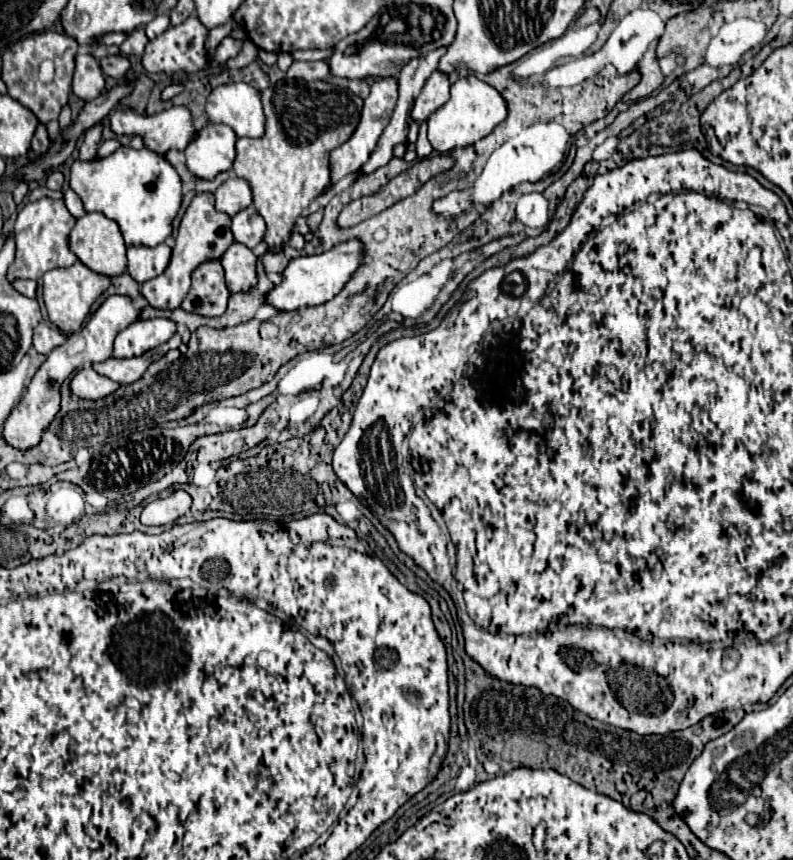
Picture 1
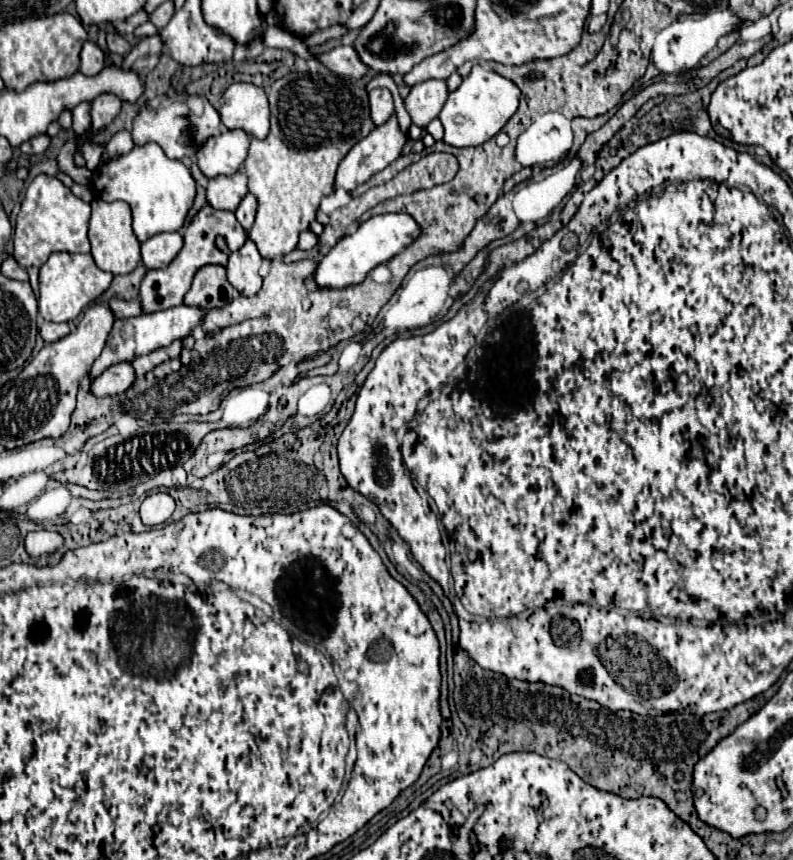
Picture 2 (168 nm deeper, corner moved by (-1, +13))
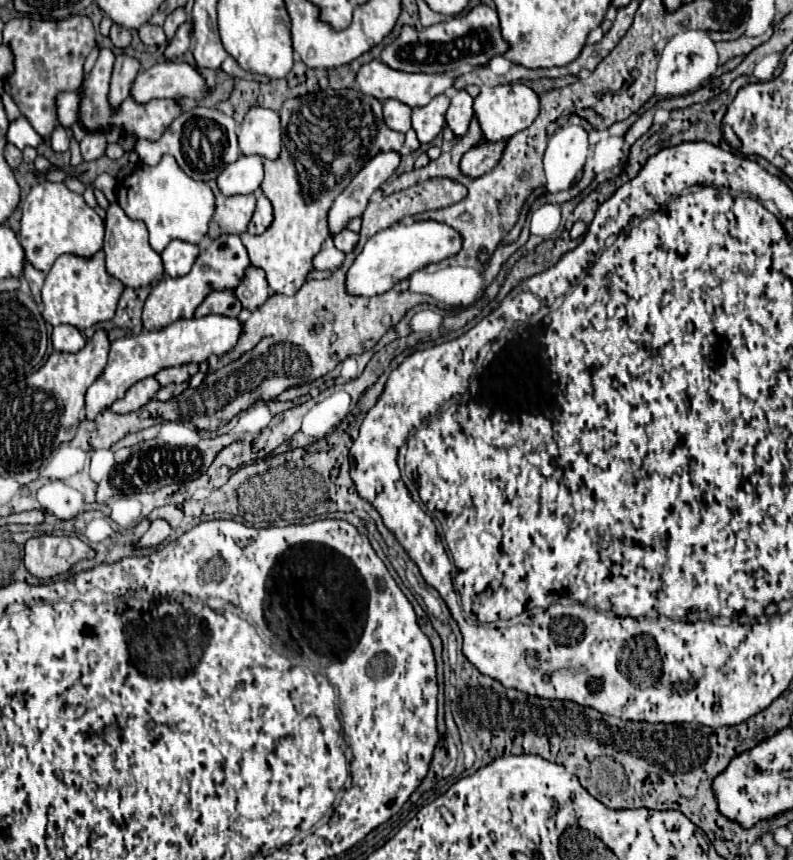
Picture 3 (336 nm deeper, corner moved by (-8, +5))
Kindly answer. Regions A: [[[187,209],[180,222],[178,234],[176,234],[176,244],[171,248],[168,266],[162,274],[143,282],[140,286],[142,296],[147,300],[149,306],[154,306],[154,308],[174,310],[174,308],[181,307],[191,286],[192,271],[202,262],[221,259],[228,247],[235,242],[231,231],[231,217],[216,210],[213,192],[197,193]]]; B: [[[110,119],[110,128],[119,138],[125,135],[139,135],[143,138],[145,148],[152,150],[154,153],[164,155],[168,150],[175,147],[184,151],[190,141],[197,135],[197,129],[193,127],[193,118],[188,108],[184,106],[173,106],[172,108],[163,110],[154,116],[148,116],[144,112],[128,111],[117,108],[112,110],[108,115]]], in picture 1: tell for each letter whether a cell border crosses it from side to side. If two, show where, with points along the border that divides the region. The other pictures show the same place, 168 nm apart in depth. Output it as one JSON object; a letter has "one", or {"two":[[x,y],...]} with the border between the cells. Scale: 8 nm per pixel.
{"A":"one","B":"one"}

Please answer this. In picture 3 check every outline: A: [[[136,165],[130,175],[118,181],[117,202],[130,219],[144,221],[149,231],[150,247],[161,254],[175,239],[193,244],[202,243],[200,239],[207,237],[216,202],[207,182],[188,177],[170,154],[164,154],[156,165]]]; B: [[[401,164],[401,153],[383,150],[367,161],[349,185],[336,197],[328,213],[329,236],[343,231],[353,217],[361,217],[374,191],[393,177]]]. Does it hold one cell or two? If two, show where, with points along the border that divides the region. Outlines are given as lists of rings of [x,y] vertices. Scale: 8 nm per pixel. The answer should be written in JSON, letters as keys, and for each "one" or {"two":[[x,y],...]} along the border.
{"A":"one","B":"one"}

